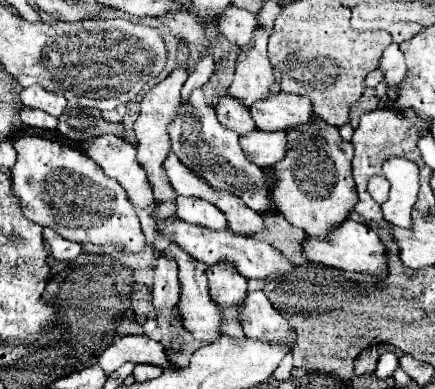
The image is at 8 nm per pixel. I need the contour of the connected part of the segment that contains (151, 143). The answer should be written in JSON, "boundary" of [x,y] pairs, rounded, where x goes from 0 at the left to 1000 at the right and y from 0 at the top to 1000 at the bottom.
{"boundary":[[[418,108],[409,113],[409,144],[405,144],[405,175],[395,180],[395,190],[386,201],[377,201],[372,211],[363,211],[340,242],[331,242],[326,262],[322,262],[322,298],[308,314],[308,334],[313,334],[313,355],[317,355],[317,416],[331,427],[340,463],[349,473],[349,488],[359,499],[359,514],[368,519],[363,535],[363,555],[368,560],[391,560],[405,545],[405,494],[391,478],[382,442],[372,432],[372,416],[386,401],[391,386],[391,344],[386,344],[386,314],[405,298],[405,272],[414,272],[414,231],[423,221],[423,211],[432,206],[432,185],[441,170],[441,144],[437,144],[437,123]]]}

